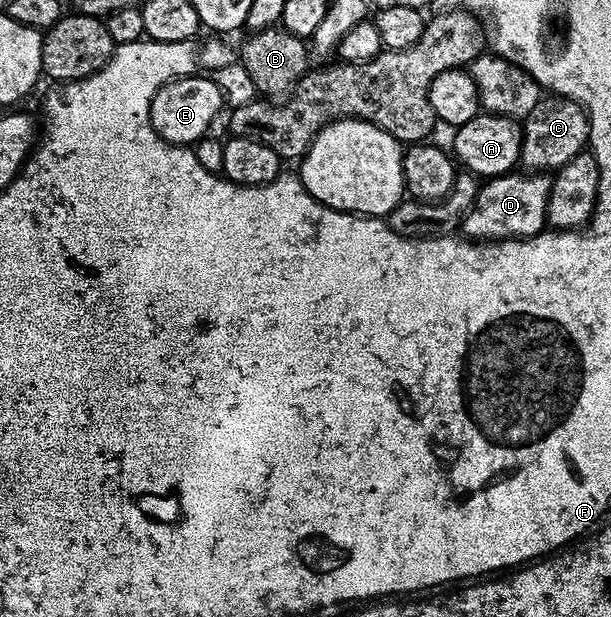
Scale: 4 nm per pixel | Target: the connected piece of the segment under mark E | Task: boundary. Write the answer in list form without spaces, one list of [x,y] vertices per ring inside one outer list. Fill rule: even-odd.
[[[210,75],[180,76],[174,80],[168,80],[155,91],[155,96],[151,99],[151,125],[162,140],[167,140],[170,144],[191,146],[212,131],[210,130],[211,123],[218,118],[219,111],[224,111],[224,108],[221,90]]]

